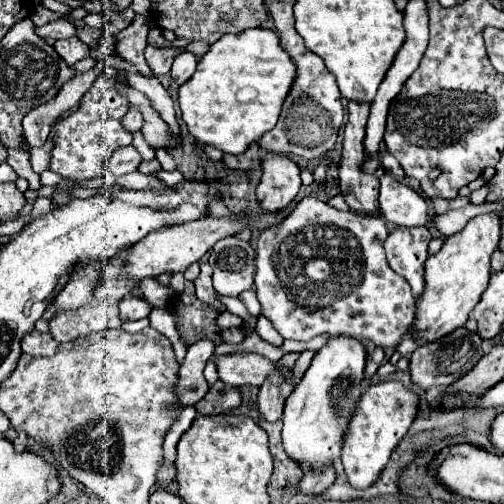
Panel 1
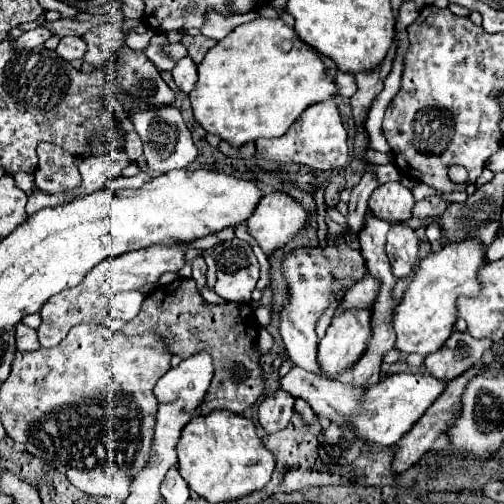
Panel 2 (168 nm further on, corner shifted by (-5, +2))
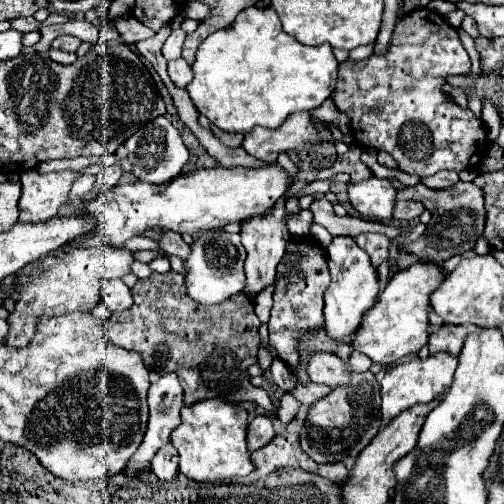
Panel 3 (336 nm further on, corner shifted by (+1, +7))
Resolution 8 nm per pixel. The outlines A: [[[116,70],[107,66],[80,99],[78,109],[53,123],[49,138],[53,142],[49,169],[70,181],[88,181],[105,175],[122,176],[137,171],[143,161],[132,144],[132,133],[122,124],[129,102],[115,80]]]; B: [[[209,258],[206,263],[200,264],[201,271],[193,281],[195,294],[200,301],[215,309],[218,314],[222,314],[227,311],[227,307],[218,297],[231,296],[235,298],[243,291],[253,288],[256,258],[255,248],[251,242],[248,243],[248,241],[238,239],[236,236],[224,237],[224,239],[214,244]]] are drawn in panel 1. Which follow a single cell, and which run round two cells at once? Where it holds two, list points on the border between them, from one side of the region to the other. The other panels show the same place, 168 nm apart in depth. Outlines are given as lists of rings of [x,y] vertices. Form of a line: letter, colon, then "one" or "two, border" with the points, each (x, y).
A: two, border (130, 145), (126, 144), (117, 148), (108, 157), (105, 161), (105, 174)
B: two, border (207, 262), (212, 272), (211, 281), (213, 288), (221, 295)

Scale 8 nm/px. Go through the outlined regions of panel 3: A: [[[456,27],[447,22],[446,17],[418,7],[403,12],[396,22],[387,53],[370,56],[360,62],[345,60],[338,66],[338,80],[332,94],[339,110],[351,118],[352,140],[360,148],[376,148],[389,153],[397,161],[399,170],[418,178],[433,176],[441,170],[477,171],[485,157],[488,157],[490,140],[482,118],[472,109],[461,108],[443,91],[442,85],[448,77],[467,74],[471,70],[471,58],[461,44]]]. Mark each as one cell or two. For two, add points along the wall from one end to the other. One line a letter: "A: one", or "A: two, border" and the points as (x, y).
A: one

